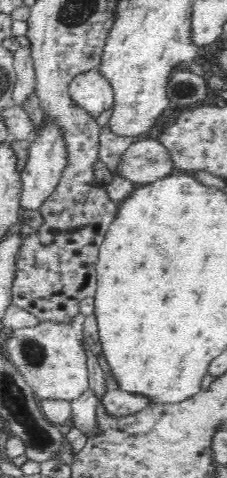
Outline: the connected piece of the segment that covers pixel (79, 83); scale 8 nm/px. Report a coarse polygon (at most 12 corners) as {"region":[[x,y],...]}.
{"region":[[98,67],[73,75],[68,93],[94,119],[114,105]]}

